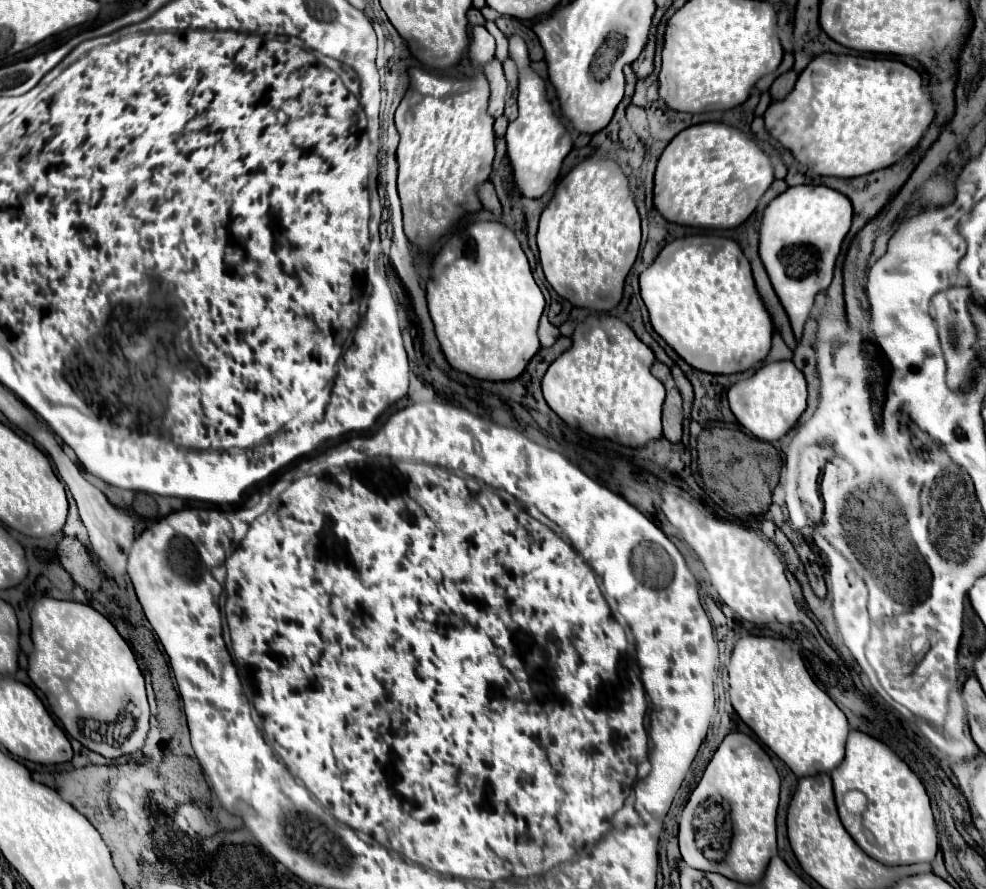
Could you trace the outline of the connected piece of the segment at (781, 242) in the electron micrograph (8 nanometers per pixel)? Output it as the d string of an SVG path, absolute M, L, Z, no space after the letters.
M797 185L797 187L789 187L785 193L781 193L779 197L775 197L767 209L763 211L763 221L761 221L761 241L759 241L759 255L763 259L763 265L767 269L767 275L773 283L773 289L781 301L781 305L785 307L789 319L791 319L791 327L795 333L795 339L801 339L803 333L803 325L809 317L809 311L813 307L815 295L819 291L825 291L833 279L833 265L835 259L839 255L841 249L841 241L845 239L849 227L851 227L851 217L853 217L853 207L851 201L835 191L829 189L825 185Z

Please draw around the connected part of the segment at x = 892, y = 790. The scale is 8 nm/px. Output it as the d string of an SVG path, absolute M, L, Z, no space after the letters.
M849 731L845 759L839 767L835 767L835 771L831 771L831 779L839 817L849 835L869 857L885 865L929 863L935 859L939 851L939 837L925 787L907 763L885 743L861 731Z

